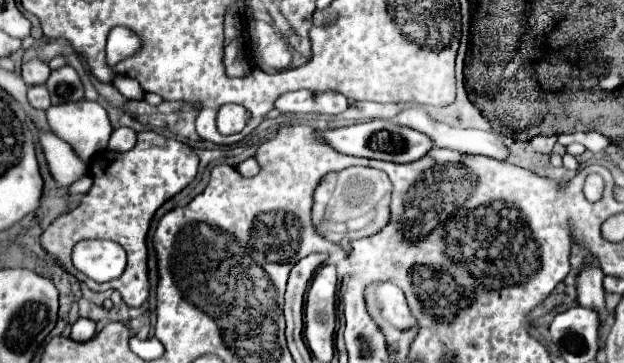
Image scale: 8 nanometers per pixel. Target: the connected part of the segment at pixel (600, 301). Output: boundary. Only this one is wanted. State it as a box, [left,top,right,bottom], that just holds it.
[576,264,608,318]

